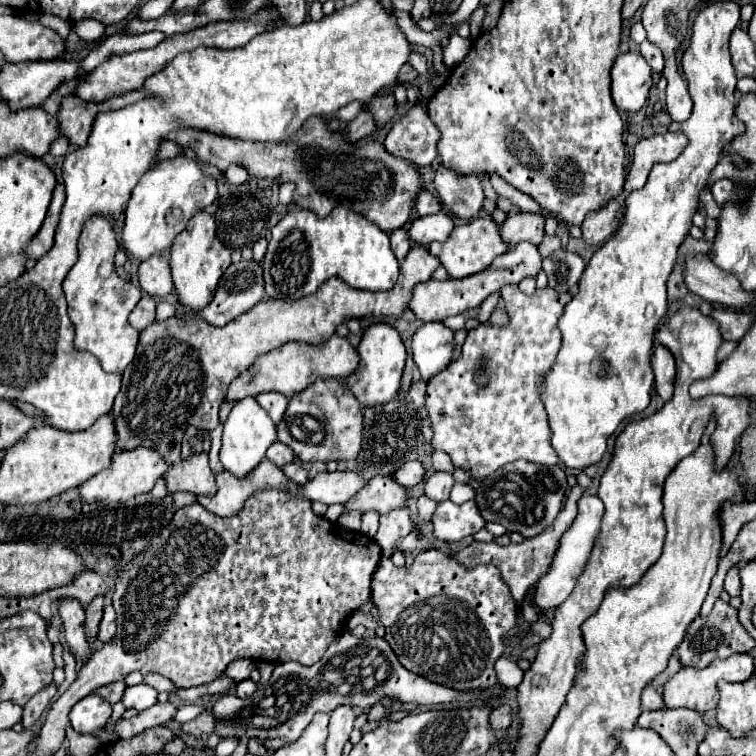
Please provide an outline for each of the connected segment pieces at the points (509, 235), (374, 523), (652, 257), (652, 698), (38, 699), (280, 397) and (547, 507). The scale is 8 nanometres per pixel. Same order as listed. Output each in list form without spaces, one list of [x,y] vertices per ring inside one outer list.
[[[507,213],[505,223],[501,225],[501,235],[509,247],[515,247],[521,241],[539,245],[543,239],[545,217],[541,213]]]
[[[375,511],[363,513],[360,533],[367,537],[373,537],[377,533],[377,529],[379,529],[379,513],[375,513]]]
[[[719,1],[705,7],[693,25],[691,45],[683,55],[683,75],[687,79],[689,95],[693,99],[693,113],[683,123],[671,123],[669,129],[679,129],[689,137],[689,145],[683,153],[671,161],[655,165],[643,189],[633,191],[625,201],[625,213],[615,235],[599,247],[591,257],[579,281],[579,291],[565,305],[559,319],[559,331],[563,335],[561,351],[555,365],[543,375],[543,405],[549,417],[551,443],[565,467],[583,469],[601,461],[607,435],[611,435],[617,425],[641,413],[649,405],[649,395],[653,387],[651,371],[651,351],[653,351],[653,331],[661,323],[667,311],[667,287],[665,281],[675,265],[679,245],[691,229],[691,219],[699,207],[699,195],[709,187],[711,171],[715,169],[723,147],[735,137],[745,133],[743,121],[735,117],[735,71],[731,65],[729,37],[739,23],[739,5],[733,1]]]
[[[647,685],[641,693],[641,701],[643,701],[643,709],[663,709],[663,697],[659,695],[659,691],[651,685]]]
[[[47,685],[47,687],[43,687],[25,707],[23,707],[23,727],[25,729],[29,729],[39,717],[41,717],[41,713],[47,709],[47,705],[49,705],[49,701],[51,701],[51,697],[57,693],[57,685]]]
[[[271,391],[271,393],[259,393],[259,397],[255,397],[255,399],[271,415],[271,419],[275,423],[281,421],[281,417],[283,417],[287,405],[289,405],[289,399],[283,393],[275,393],[275,391]]]
[[[513,461],[511,465],[505,465],[503,469],[497,469],[495,473],[491,473],[491,477],[487,477],[475,489],[475,503],[477,503],[485,521],[501,523],[509,533],[519,531],[523,537],[535,537],[553,523],[553,519],[561,511],[561,505],[563,505],[567,491],[569,491],[567,477],[559,465],[537,465],[531,461]]]

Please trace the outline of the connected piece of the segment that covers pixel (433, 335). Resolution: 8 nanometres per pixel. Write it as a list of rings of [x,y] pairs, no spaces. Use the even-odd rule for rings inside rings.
[[[425,323],[413,335],[413,359],[421,377],[429,381],[451,363],[453,331],[443,323]]]

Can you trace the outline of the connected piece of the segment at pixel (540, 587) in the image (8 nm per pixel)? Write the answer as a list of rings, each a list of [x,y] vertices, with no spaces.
[[[583,493],[579,503],[577,503],[577,517],[571,523],[571,527],[563,533],[561,541],[559,541],[559,549],[555,551],[555,561],[551,561],[551,569],[537,581],[535,585],[535,605],[543,611],[557,607],[561,601],[565,601],[565,597],[569,597],[569,593],[575,587],[575,579],[577,575],[583,571],[589,553],[593,549],[593,541],[599,533],[599,525],[601,525],[601,517],[603,517],[603,503],[597,495],[589,495]]]

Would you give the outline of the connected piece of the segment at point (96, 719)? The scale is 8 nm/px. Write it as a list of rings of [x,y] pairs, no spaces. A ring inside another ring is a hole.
[[[95,693],[83,697],[83,701],[77,701],[69,713],[73,729],[77,733],[89,733],[89,735],[103,729],[109,717],[111,717],[111,705]]]

